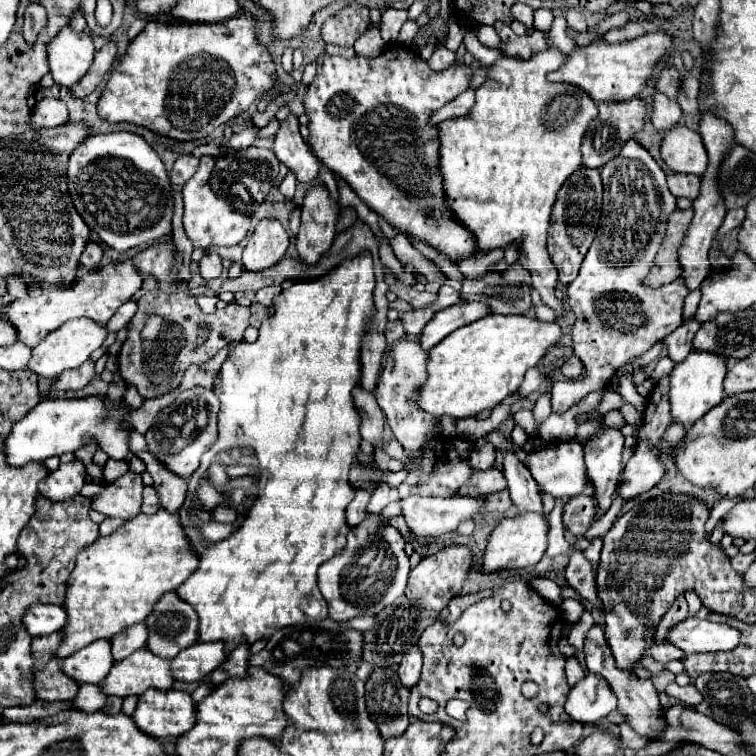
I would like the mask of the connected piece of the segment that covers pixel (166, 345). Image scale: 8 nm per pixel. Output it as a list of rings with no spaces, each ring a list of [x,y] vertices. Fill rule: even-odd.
[[[189,293],[145,295],[137,303],[139,309],[131,319],[129,337],[119,351],[119,373],[125,383],[135,385],[145,399],[159,397],[177,389],[189,365],[209,363],[221,347],[231,343],[243,343],[243,331],[249,327],[251,311],[249,307],[241,307],[237,303],[227,305],[225,309],[217,309],[213,315],[201,313],[195,297]],[[201,325],[209,329],[209,335],[199,345],[197,333]]]

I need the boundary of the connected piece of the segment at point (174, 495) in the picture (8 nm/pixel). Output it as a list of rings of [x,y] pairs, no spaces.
[[[137,453],[136,456],[147,465],[147,471],[153,477],[153,487],[159,491],[163,509],[177,513],[187,497],[187,479],[169,473],[169,469],[165,469],[165,465],[161,465],[151,453]]]

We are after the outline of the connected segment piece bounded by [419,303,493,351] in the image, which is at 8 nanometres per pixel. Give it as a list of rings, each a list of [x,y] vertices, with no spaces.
[[[457,303],[457,305],[451,305],[451,307],[443,309],[443,311],[437,311],[433,315],[433,319],[425,327],[425,333],[421,335],[419,343],[425,351],[429,351],[433,345],[443,341],[455,329],[465,327],[465,325],[469,325],[469,323],[481,319],[481,317],[487,317],[491,313],[493,311],[489,309],[489,305],[483,305],[483,303]]]

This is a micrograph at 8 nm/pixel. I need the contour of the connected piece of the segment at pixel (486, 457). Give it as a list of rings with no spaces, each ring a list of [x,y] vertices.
[[[485,443],[479,445],[475,449],[475,455],[471,457],[471,461],[473,461],[473,467],[481,469],[481,471],[493,467],[495,465],[495,447],[493,445],[485,445]]]

